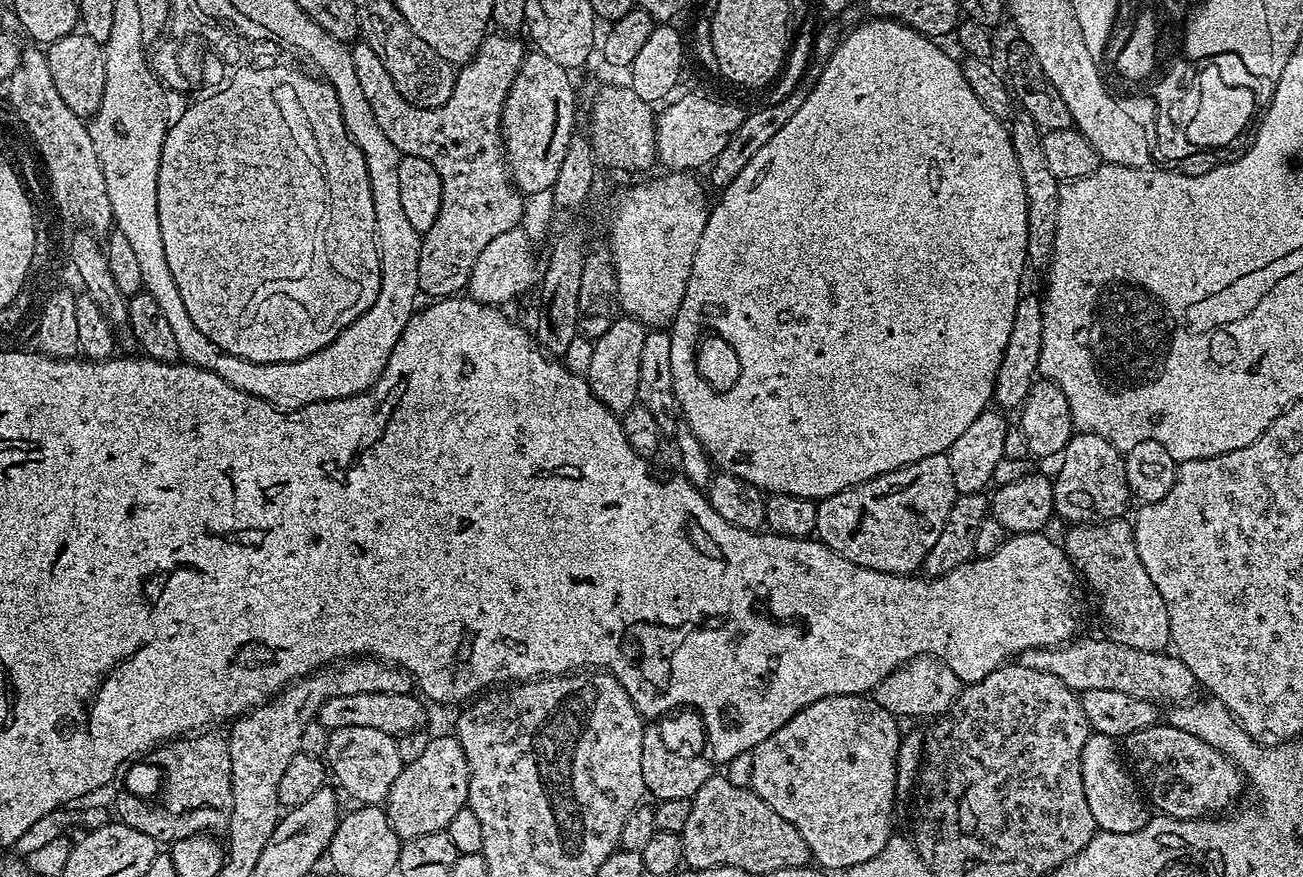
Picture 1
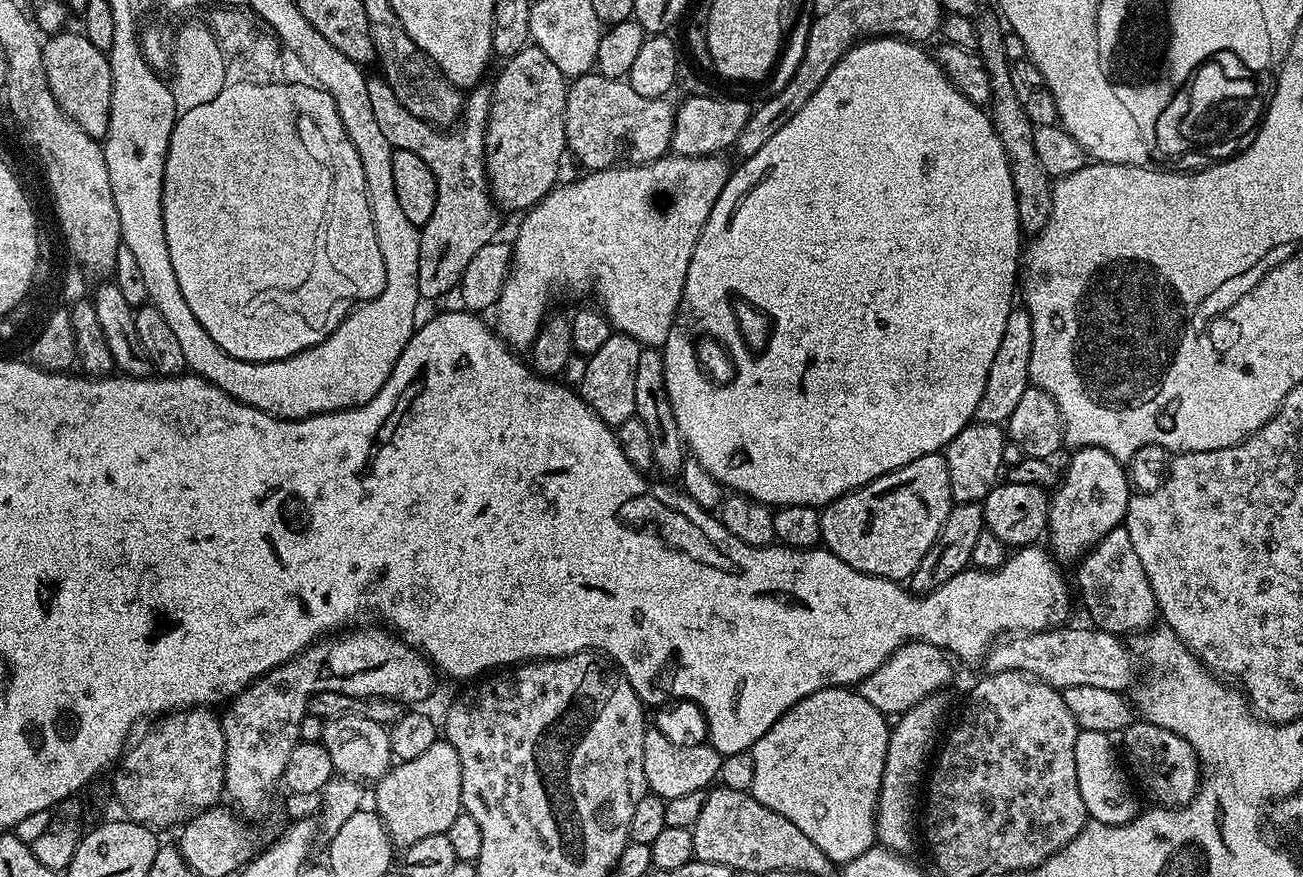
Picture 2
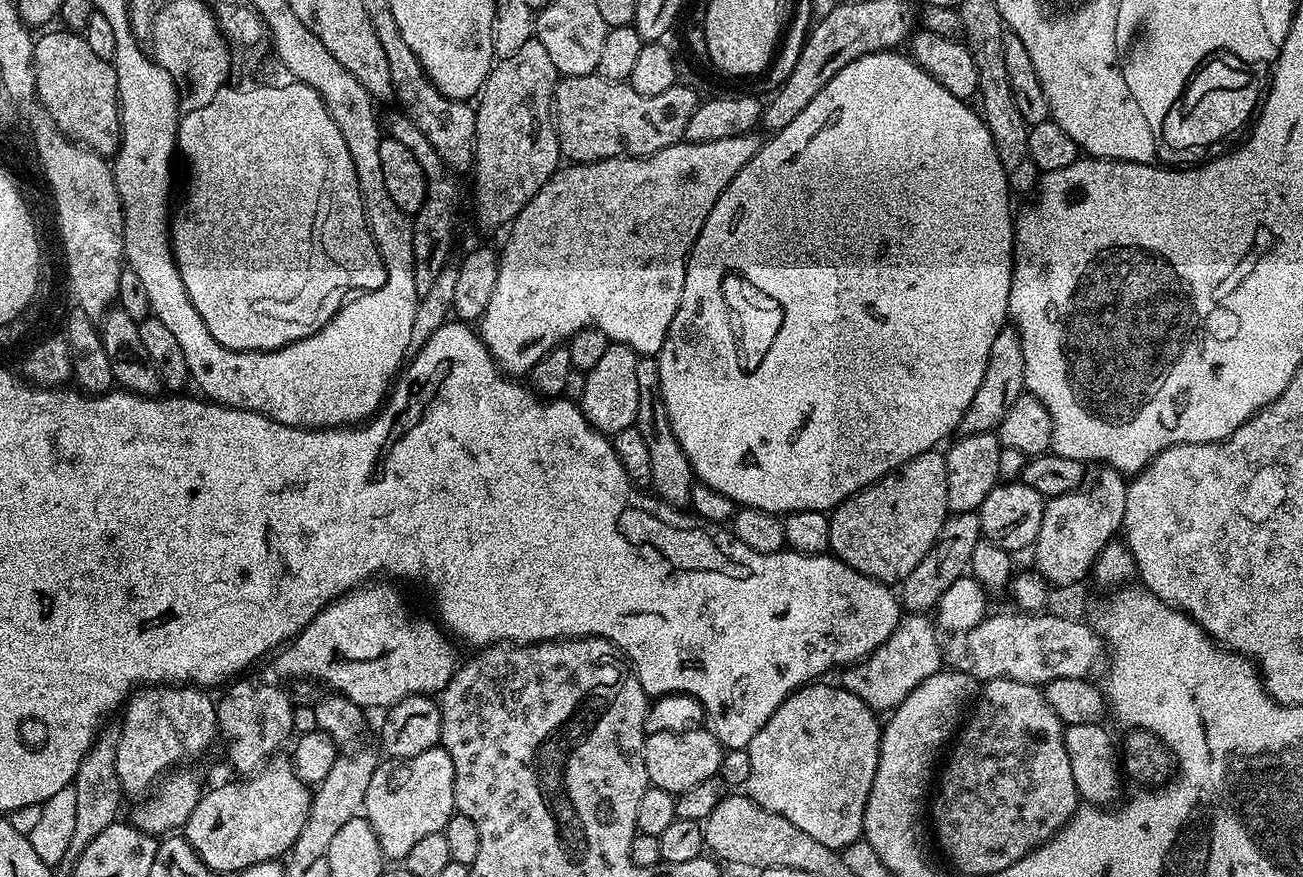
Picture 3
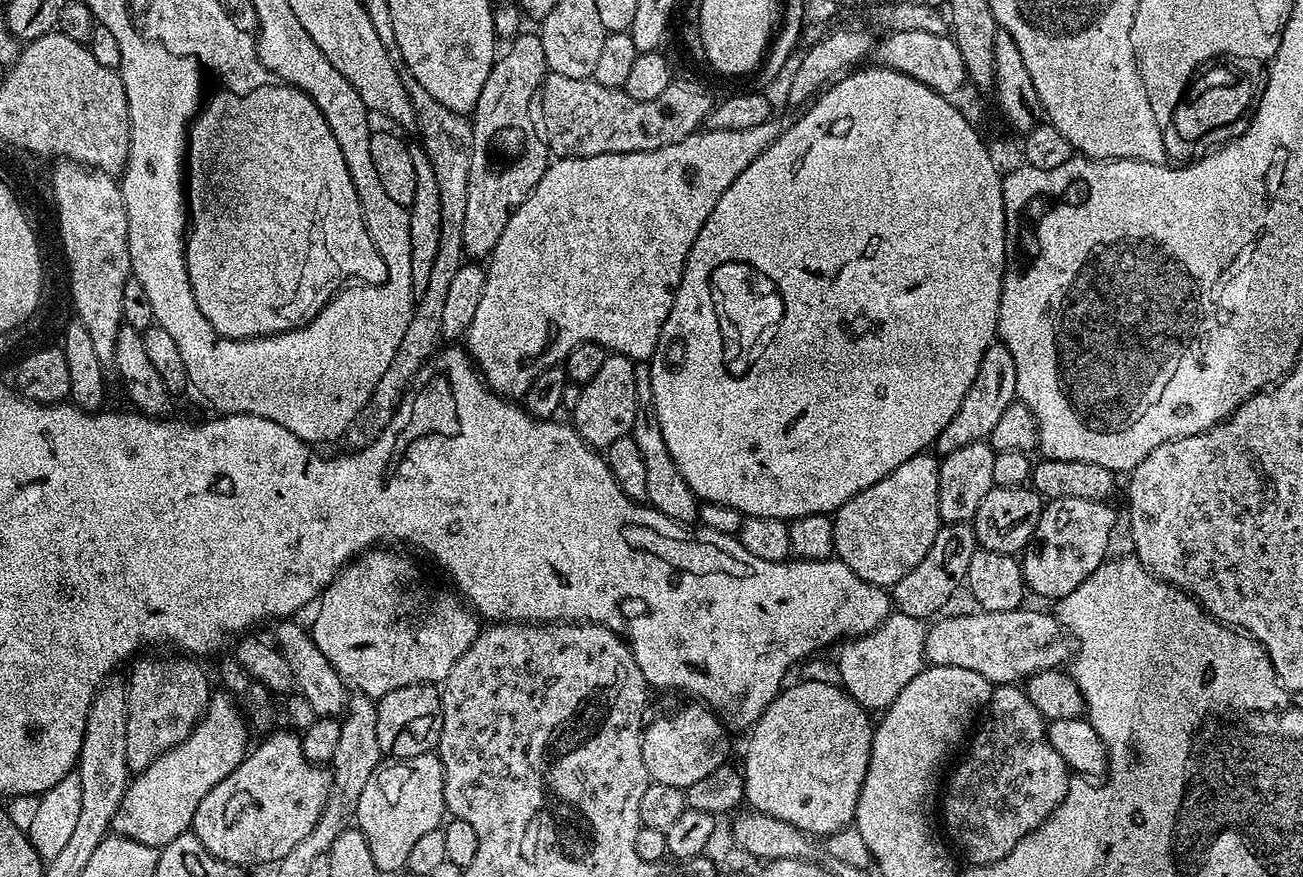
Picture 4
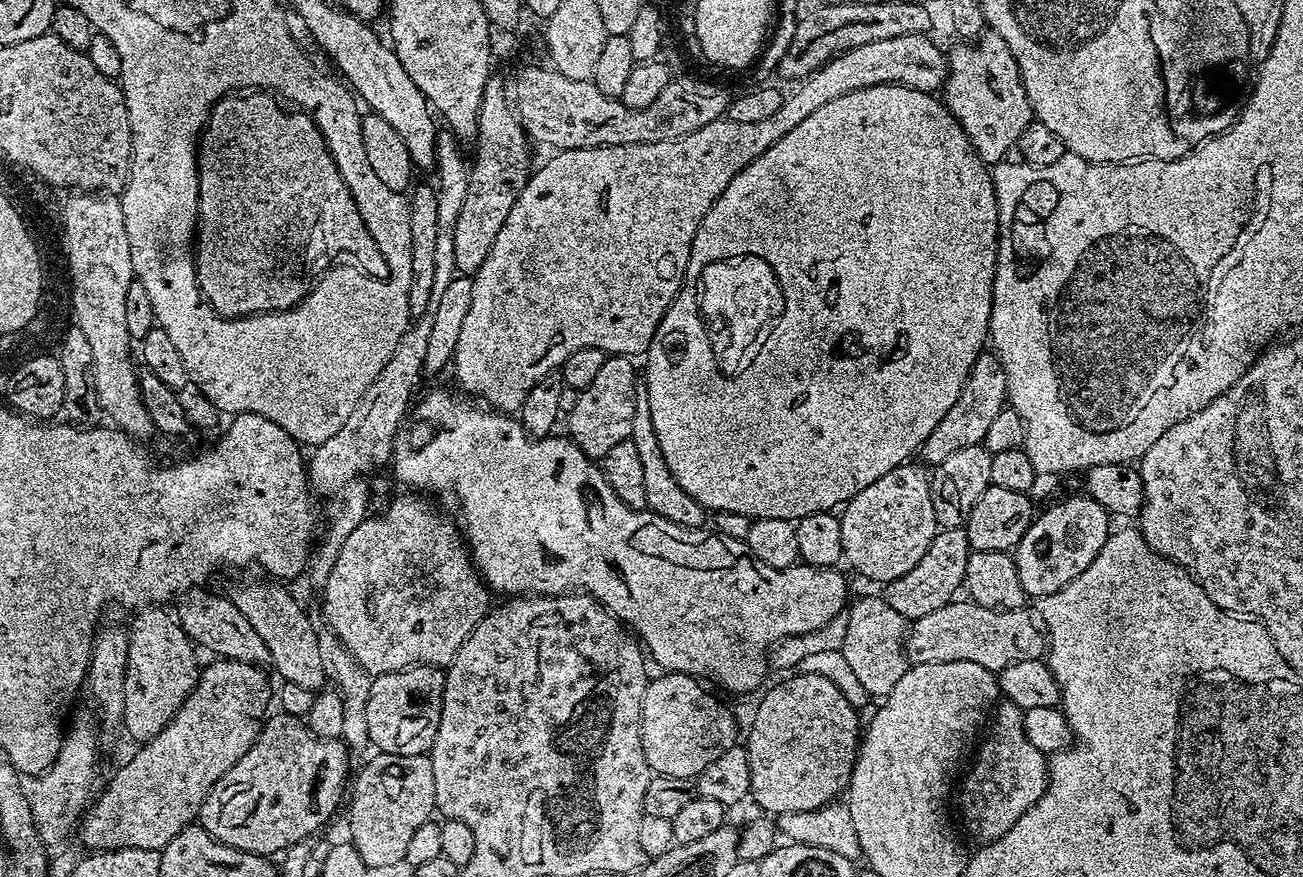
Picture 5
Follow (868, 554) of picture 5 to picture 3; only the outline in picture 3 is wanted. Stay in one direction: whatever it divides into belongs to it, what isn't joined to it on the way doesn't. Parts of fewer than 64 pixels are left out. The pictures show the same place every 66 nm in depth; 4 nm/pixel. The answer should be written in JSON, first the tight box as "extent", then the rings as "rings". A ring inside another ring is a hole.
{"extent":[828,450,950,586],"rings":[[[940,450],[918,454],[909,464],[903,464],[894,472],[889,472],[881,480],[863,488],[848,500],[843,500],[837,508],[833,508],[828,521],[830,522],[830,542],[828,547],[831,555],[844,564],[858,570],[863,576],[892,586],[902,582],[926,558],[926,554],[940,539],[940,531],[950,513],[946,502],[946,462],[945,453]]]}

